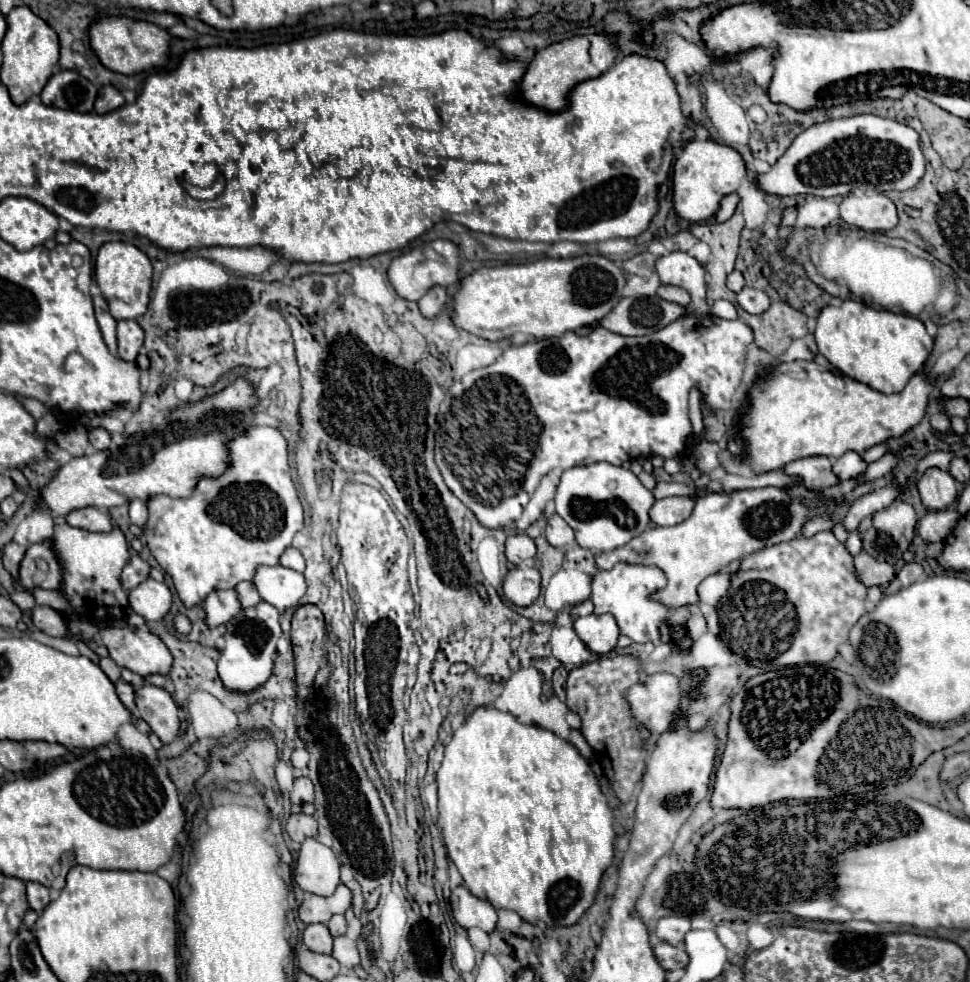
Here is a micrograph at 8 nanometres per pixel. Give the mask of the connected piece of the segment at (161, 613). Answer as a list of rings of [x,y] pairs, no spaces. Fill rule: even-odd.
[[[154,578],[144,580],[134,590],[128,592],[130,608],[140,614],[144,620],[162,620],[172,604],[172,594],[164,582],[156,582]]]

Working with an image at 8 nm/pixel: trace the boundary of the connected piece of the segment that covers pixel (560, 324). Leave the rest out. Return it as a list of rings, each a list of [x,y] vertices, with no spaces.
[[[584,254],[558,260],[542,258],[528,264],[498,264],[492,268],[480,268],[460,280],[452,304],[452,322],[458,328],[486,340],[504,340],[516,332],[526,332],[538,340],[558,338],[568,330],[590,326],[592,322],[602,320],[622,298],[624,284],[624,272],[612,260],[600,254]]]

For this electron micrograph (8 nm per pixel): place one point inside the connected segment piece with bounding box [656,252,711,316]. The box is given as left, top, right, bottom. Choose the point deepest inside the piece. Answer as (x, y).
(678, 268)

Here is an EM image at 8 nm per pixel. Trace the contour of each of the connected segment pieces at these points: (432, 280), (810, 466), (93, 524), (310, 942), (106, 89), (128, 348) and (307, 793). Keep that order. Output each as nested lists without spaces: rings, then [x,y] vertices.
[[[434,240],[396,256],[388,266],[388,274],[390,274],[390,284],[394,286],[398,296],[418,302],[428,292],[428,288],[450,286],[458,282],[458,268],[460,268],[460,256],[456,244],[452,244],[450,240]]]
[[[810,456],[794,460],[784,466],[784,472],[802,476],[806,488],[826,488],[838,482],[838,478],[830,470],[830,460],[826,456]]]
[[[80,508],[66,516],[66,524],[90,532],[110,532],[114,528],[112,518],[100,508]]]
[[[308,924],[302,936],[308,950],[318,954],[332,954],[332,936],[324,924]]]
[[[102,86],[98,92],[98,98],[94,102],[94,112],[96,114],[106,114],[112,112],[116,108],[120,108],[124,104],[124,96],[120,94],[118,88],[114,86]]]
[[[118,320],[118,356],[126,362],[134,362],[144,342],[144,330],[136,320]]]
[[[296,778],[294,788],[290,790],[290,802],[292,804],[304,804],[314,800],[314,786],[310,778]]]

